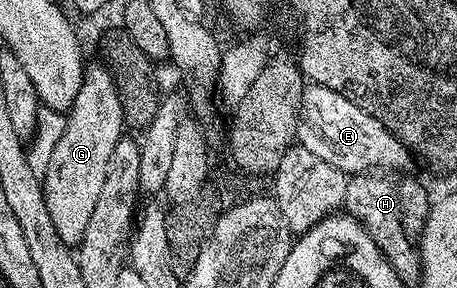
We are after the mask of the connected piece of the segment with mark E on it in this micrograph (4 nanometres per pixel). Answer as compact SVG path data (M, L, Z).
M310 83L301 88L296 139L304 149L316 153L321 160L328 161L330 165L345 173L370 173L375 169L390 169L386 167L406 167L410 159L412 160L411 152L383 123L376 121L370 113L364 113L364 109L348 101L348 97L340 97L336 89L322 87L319 83Z

